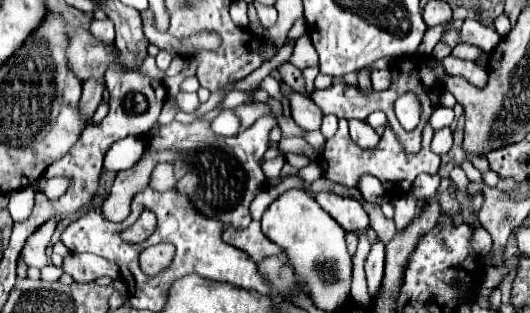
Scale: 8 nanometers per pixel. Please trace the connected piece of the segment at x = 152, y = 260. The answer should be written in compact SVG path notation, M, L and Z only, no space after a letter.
M168 242L148 246L140 254L140 268L146 276L156 276L158 272L166 270L174 258L174 246Z

